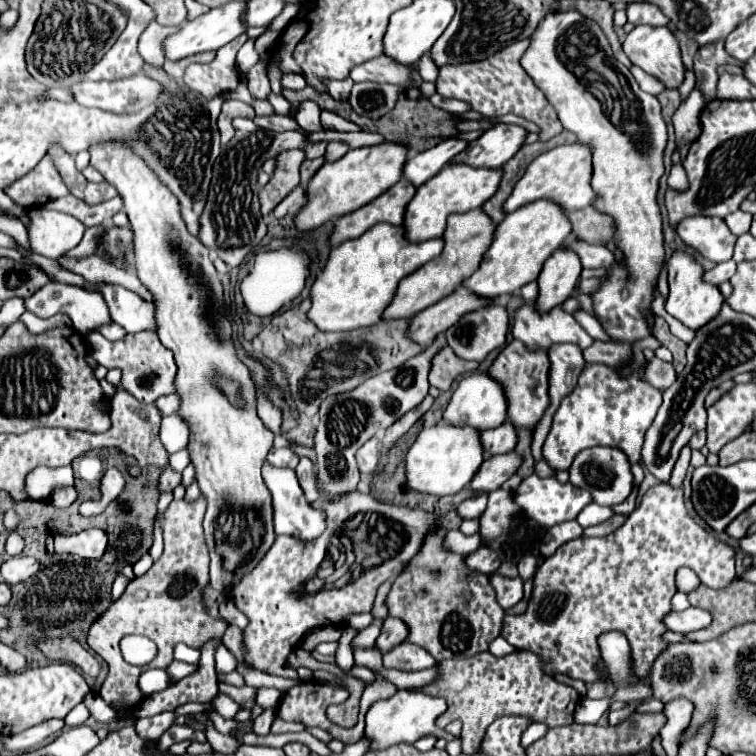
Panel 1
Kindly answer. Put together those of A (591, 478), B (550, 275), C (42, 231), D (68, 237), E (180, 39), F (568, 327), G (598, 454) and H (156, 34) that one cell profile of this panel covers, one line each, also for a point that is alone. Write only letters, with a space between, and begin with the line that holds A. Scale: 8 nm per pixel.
A G
B
C D
E
F
H

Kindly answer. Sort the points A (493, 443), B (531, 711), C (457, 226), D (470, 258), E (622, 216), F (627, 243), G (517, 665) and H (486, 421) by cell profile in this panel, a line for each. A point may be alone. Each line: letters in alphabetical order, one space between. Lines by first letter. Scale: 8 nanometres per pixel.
A
B G
C D
E F
H

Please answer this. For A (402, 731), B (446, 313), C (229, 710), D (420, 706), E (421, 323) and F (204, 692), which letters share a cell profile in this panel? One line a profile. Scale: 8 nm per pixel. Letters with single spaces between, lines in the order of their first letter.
A D
B E
C
F

